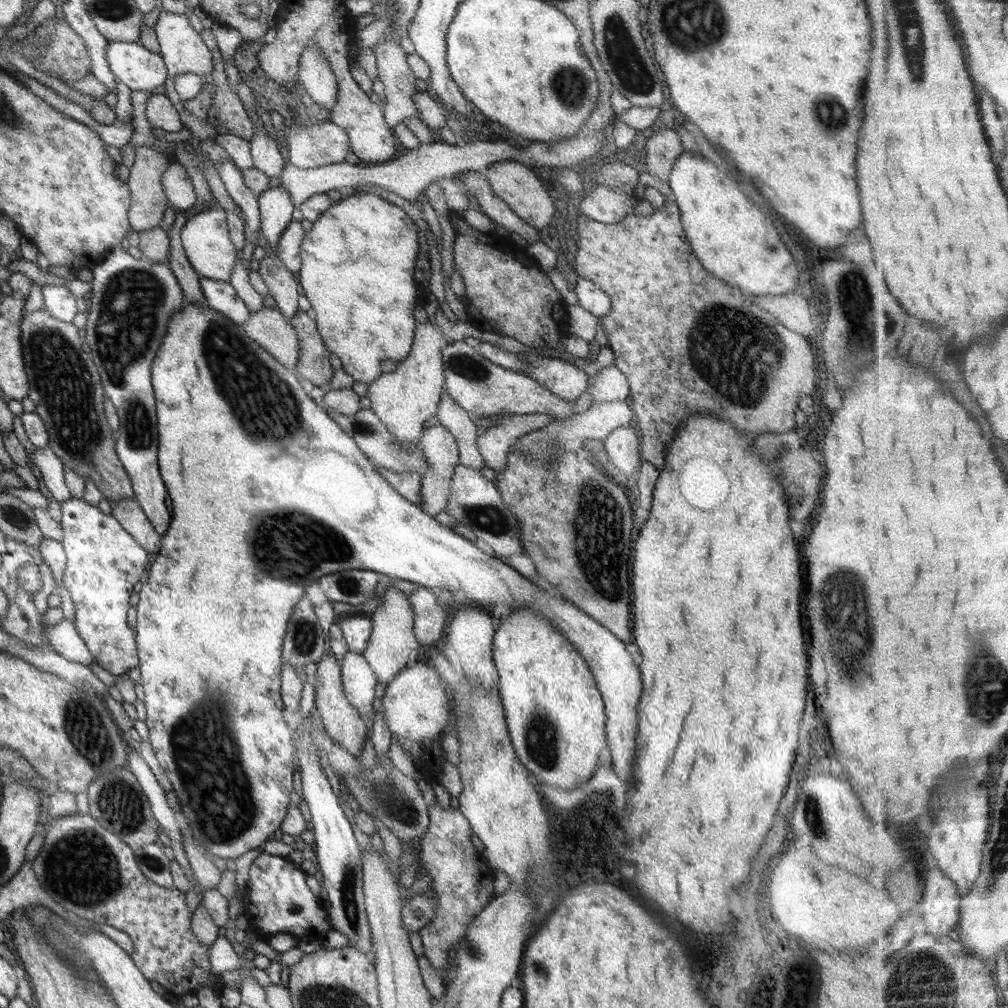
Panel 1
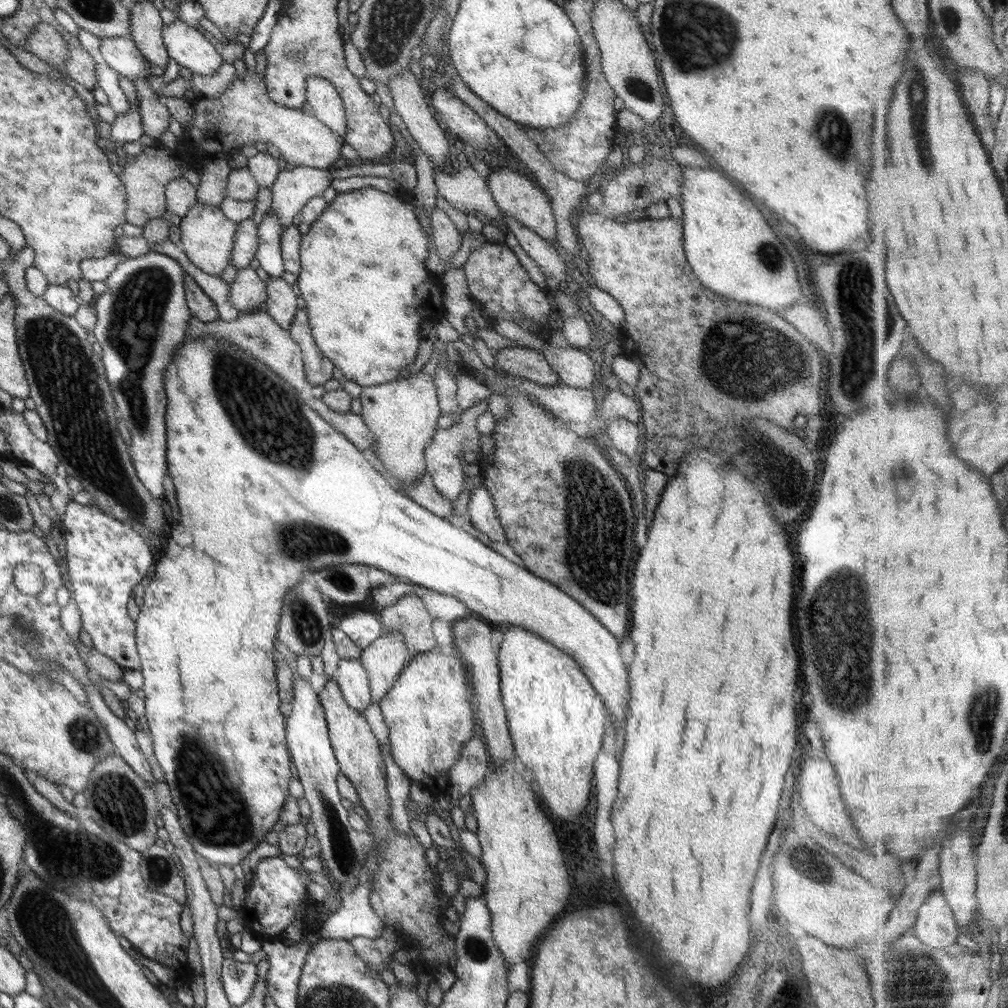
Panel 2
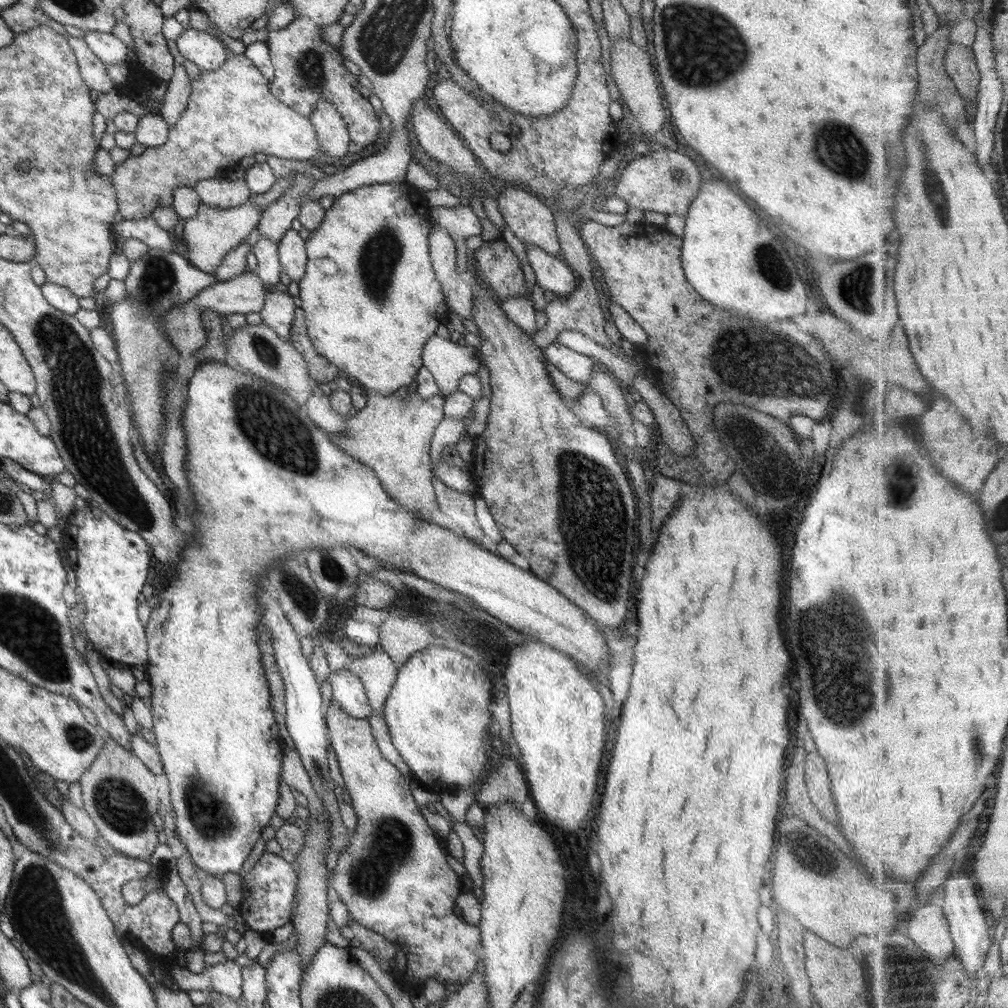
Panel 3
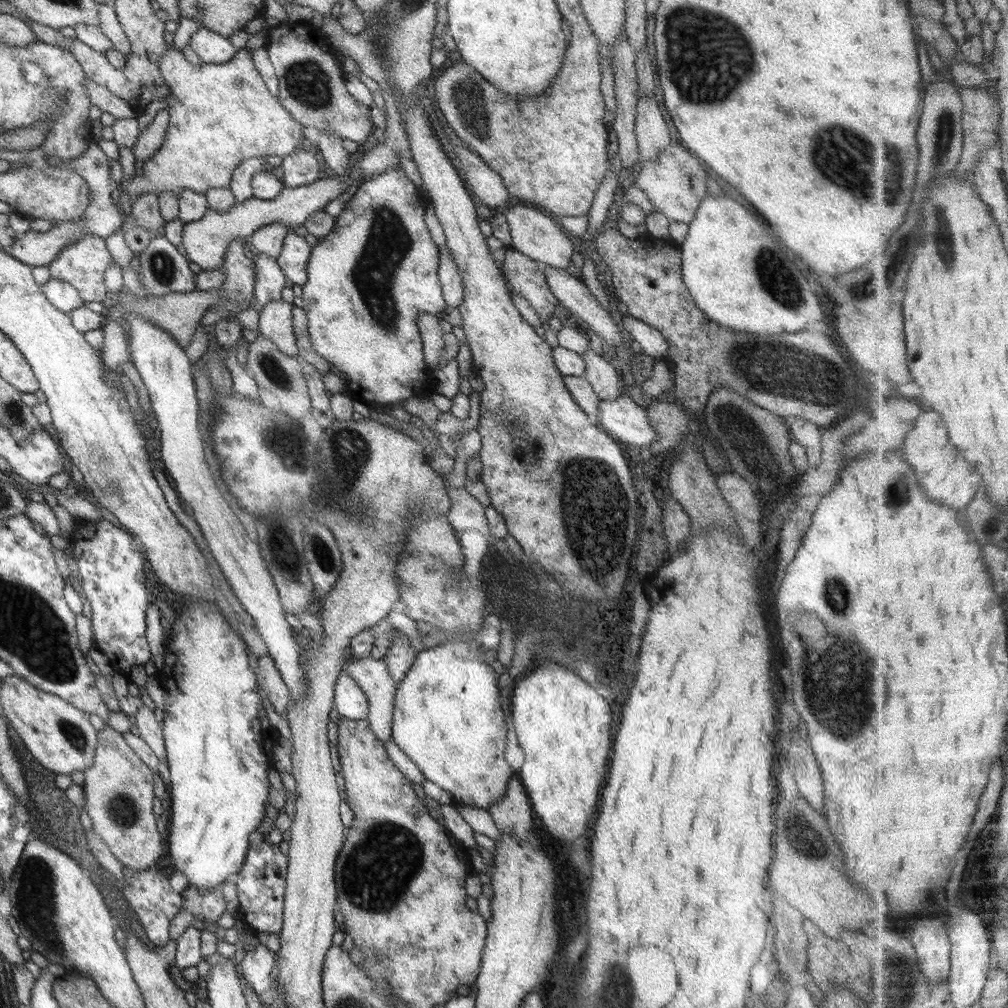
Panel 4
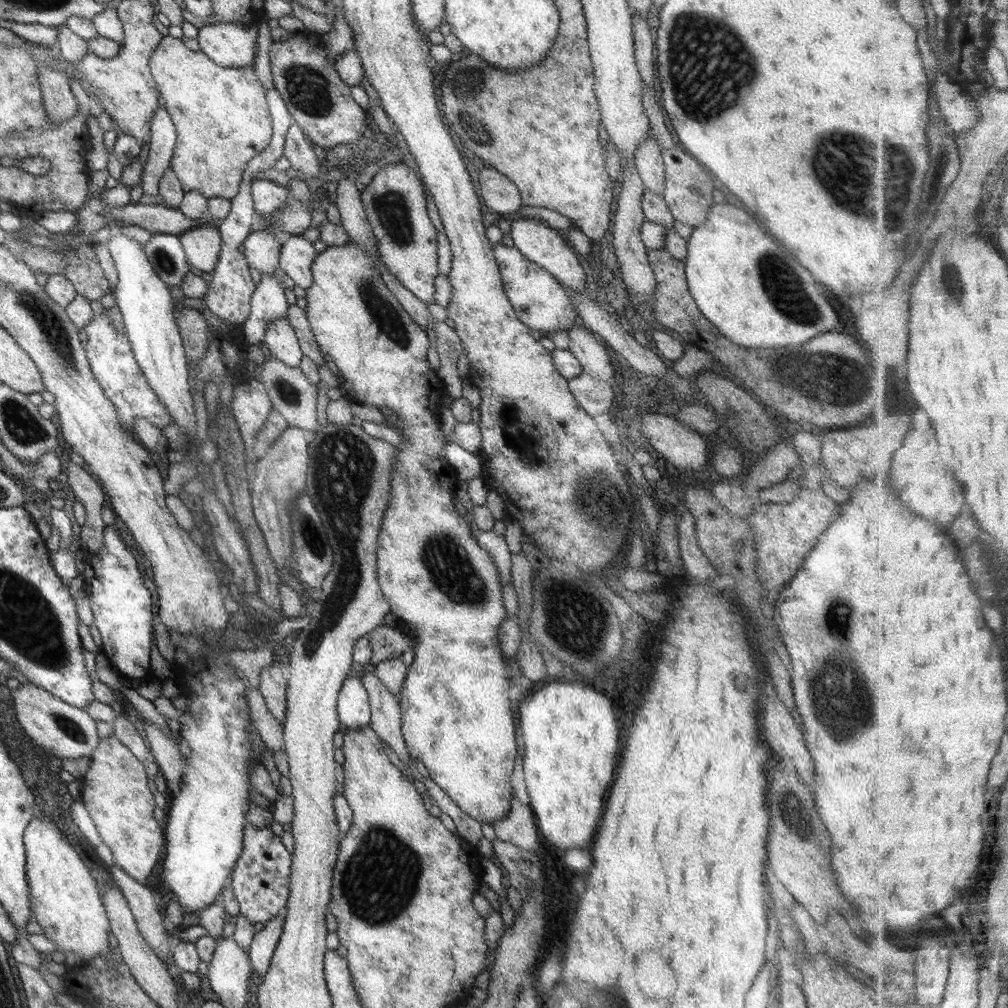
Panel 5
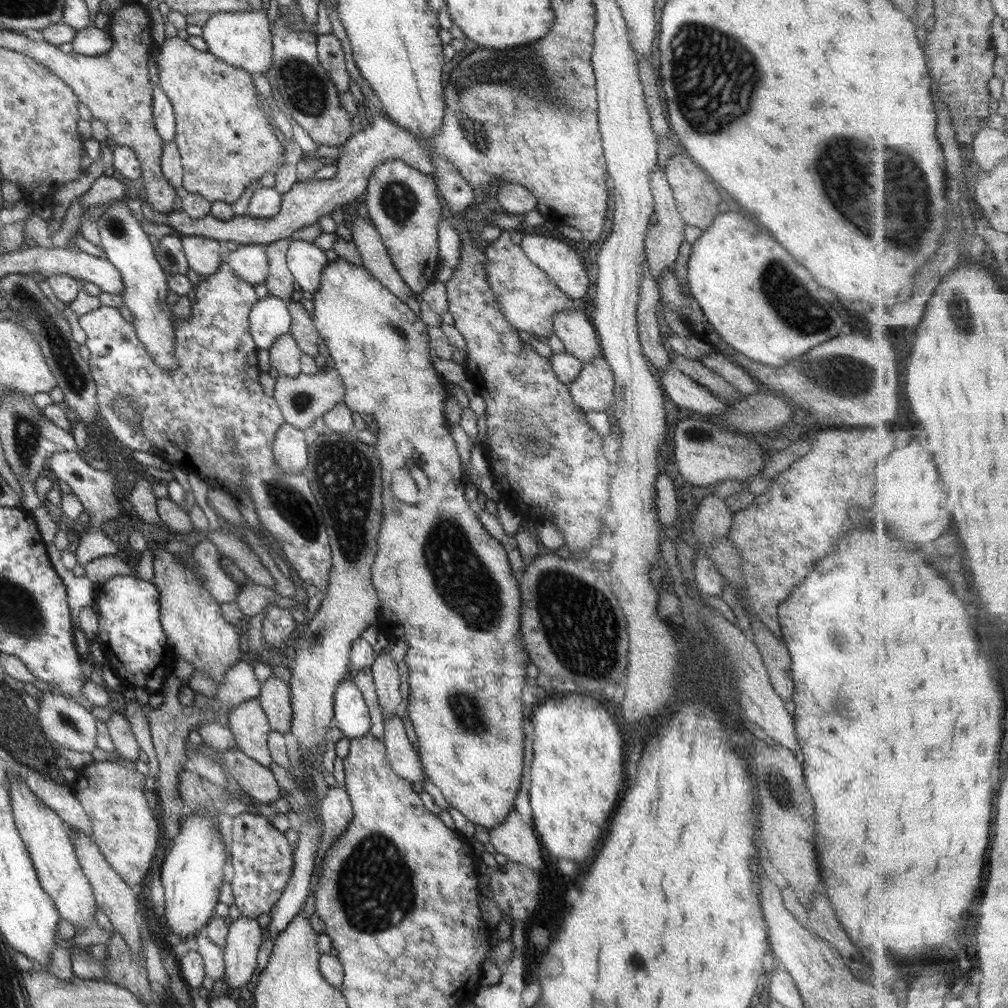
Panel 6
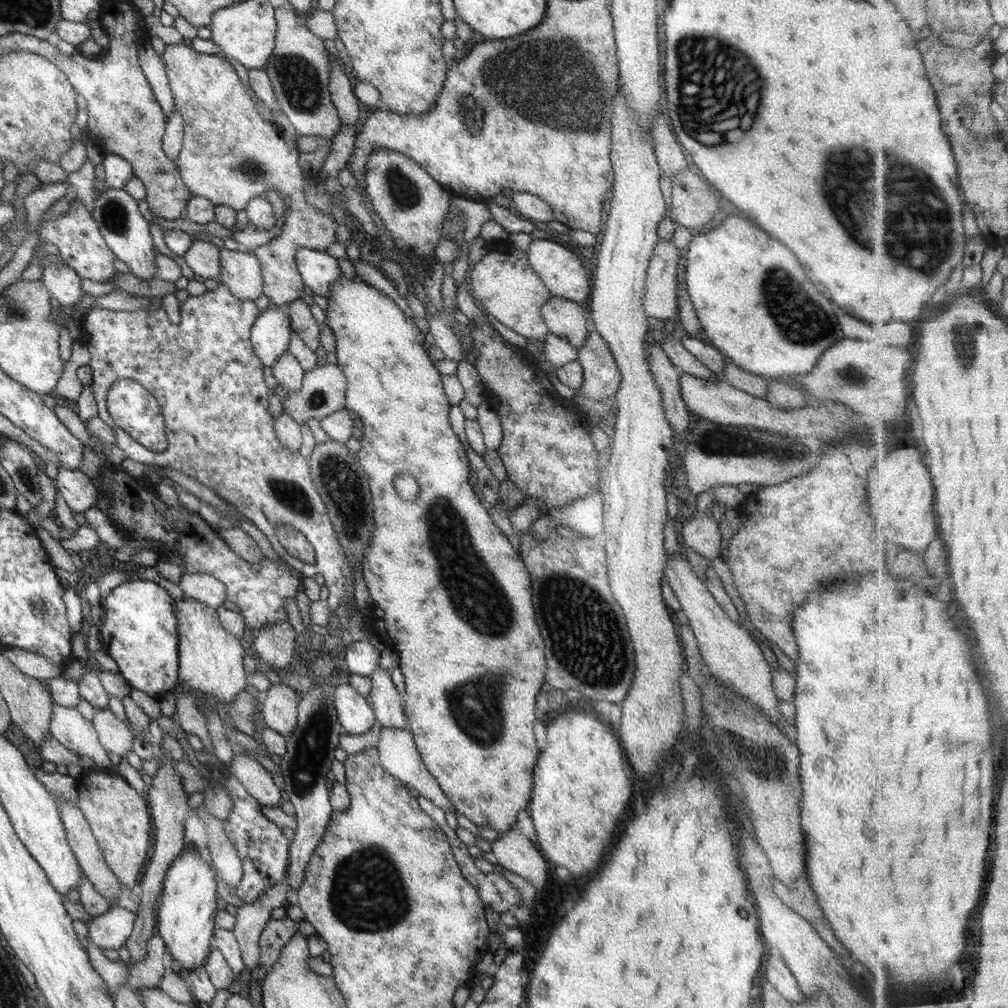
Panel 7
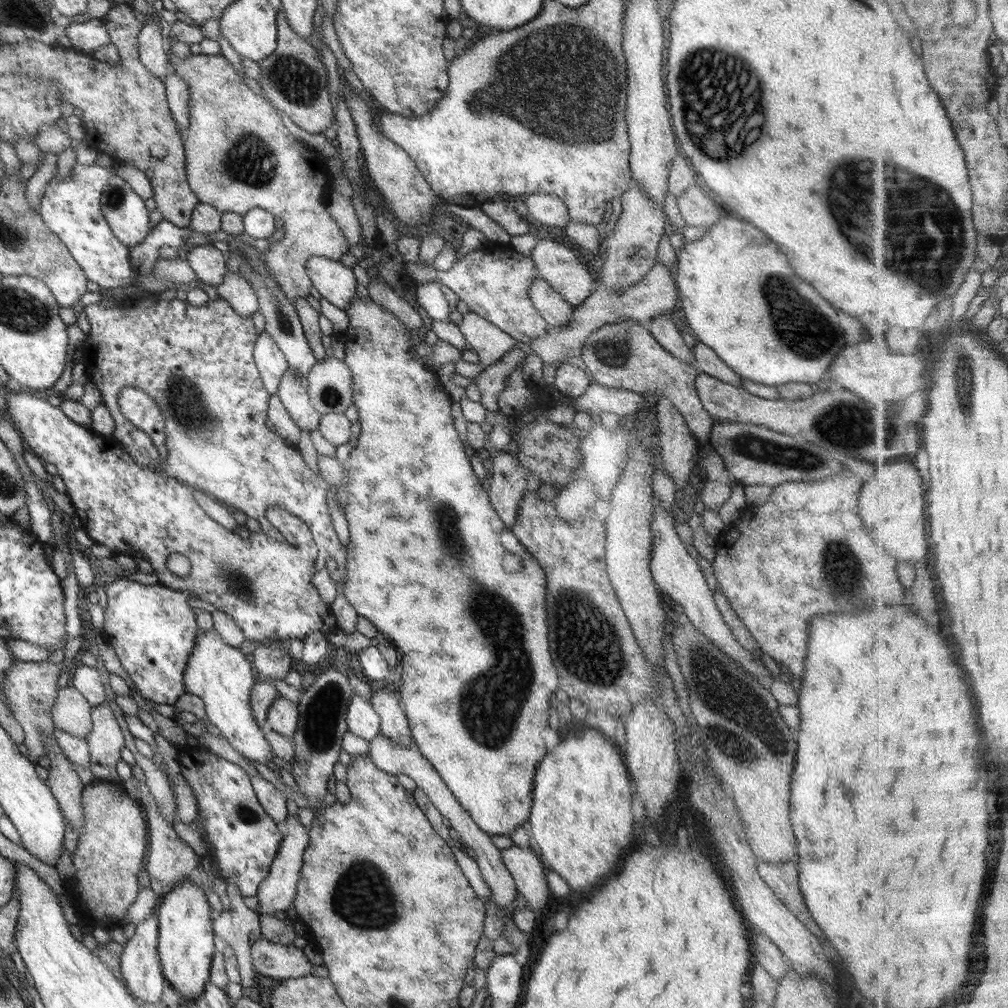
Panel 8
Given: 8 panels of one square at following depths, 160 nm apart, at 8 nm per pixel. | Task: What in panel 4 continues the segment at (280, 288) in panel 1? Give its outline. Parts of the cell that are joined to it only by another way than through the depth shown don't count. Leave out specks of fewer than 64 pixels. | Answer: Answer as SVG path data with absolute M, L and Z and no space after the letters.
M282 299L270 300L258 310L258 332L268 338L285 356L298 356L292 331L292 303Z

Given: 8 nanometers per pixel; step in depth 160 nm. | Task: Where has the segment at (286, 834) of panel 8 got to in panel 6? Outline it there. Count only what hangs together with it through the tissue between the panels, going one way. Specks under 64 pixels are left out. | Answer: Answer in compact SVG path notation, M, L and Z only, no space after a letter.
M240 916L231 921L222 946L223 982L239 990L253 976L256 954L262 942L262 928L255 918Z

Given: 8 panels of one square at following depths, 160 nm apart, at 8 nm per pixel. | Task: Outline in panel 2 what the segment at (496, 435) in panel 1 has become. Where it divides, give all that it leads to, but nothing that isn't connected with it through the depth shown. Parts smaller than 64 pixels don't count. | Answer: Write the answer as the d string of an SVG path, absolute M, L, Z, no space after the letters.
M497 393L491 394L488 400L482 400L474 404L471 408L465 409L460 414L459 421L448 428L434 430L431 440L425 445L423 451L425 472L431 477L433 486L438 490L439 495L447 501L455 501L461 492L461 484L464 482L464 473L459 464L459 454L471 453L476 457L481 455L491 455L494 453L494 440L491 435L482 435L475 429L475 420L479 414L489 411L496 420L506 419L509 416L510 406L506 396Z

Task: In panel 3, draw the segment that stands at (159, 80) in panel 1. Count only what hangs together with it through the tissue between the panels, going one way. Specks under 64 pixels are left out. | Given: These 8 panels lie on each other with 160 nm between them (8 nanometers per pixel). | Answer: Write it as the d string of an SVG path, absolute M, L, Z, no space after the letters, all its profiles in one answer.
M95 31L85 32L82 39L103 64L123 64L128 55L125 43L119 41L111 33L98 33Z

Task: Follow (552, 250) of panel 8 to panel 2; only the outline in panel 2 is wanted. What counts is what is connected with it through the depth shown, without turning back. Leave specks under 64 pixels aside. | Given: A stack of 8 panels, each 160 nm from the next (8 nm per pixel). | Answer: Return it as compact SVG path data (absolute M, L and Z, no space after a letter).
M503 166L491 169L486 176L486 184L490 190L492 199L495 201L501 214L513 218L521 226L529 228L531 232L537 234L539 238L553 243L556 239L555 219L550 205L550 198L540 189L540 187L527 178L523 173Z

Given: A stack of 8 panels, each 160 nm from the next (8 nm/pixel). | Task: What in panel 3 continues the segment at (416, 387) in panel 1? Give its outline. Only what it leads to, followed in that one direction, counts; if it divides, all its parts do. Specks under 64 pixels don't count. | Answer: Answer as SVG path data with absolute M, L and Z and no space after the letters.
M364 391L365 406L353 417L348 417L346 430L331 435L331 440L345 454L370 468L393 502L418 517L431 517L437 510L437 503L431 486L433 459L430 456L430 440L435 427L444 417L441 408L444 399L438 395L421 399L415 391L403 398Z

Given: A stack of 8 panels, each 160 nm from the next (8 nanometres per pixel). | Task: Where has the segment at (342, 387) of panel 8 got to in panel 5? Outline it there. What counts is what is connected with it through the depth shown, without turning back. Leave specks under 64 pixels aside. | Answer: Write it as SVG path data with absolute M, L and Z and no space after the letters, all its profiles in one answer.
M273 356L264 360L260 367L258 381L266 390L272 408L286 420L289 427L301 429L308 434L312 433L318 425L315 421L316 386L309 384L299 367L285 366Z

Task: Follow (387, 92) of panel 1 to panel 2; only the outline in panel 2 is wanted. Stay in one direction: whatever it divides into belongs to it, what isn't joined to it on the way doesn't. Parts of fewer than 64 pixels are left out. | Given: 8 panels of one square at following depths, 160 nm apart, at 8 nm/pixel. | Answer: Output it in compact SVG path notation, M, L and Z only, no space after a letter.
M403 69L400 73L393 75L388 80L388 92L393 101L393 108L399 114L404 122L408 133L417 142L422 153L425 153L430 158L434 165L439 165L448 155L447 147L454 140L448 135L447 131L436 121L431 113L431 110L425 103L426 98L419 90L418 80L411 71Z

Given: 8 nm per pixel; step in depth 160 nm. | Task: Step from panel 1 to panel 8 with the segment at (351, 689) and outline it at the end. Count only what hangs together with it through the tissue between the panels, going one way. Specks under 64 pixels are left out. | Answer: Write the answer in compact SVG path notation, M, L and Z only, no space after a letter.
M354 693L345 714L347 731L367 742L379 735L380 718L369 702Z

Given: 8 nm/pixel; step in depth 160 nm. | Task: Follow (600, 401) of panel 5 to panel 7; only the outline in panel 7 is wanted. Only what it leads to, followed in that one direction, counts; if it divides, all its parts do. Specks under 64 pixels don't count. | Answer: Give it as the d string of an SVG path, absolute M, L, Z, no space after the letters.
M596 331L588 333L585 342L577 348L576 362L582 369L582 381L576 393L589 400L606 400L614 396L620 376L613 355Z

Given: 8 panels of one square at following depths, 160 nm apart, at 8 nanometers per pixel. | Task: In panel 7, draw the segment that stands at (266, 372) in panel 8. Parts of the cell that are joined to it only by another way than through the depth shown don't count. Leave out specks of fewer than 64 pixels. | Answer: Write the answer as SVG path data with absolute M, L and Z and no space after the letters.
M270 305L258 313L250 328L250 343L262 366L271 368L275 358L285 352L289 341L290 321L283 309Z

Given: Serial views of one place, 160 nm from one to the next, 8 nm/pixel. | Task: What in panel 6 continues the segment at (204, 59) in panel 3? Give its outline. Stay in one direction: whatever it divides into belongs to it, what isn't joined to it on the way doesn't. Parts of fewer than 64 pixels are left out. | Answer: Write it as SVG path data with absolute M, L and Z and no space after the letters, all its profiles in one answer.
M263 9L217 12L201 27L201 38L207 46L207 52L225 64L246 70L254 75L264 74L272 60L272 35Z

